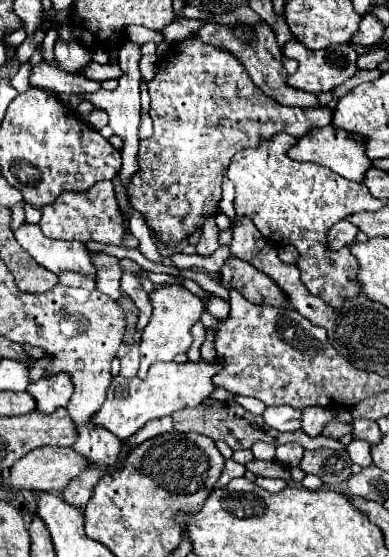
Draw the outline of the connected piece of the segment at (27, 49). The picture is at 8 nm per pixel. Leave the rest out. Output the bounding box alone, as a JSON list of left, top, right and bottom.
[17,29,45,65]

